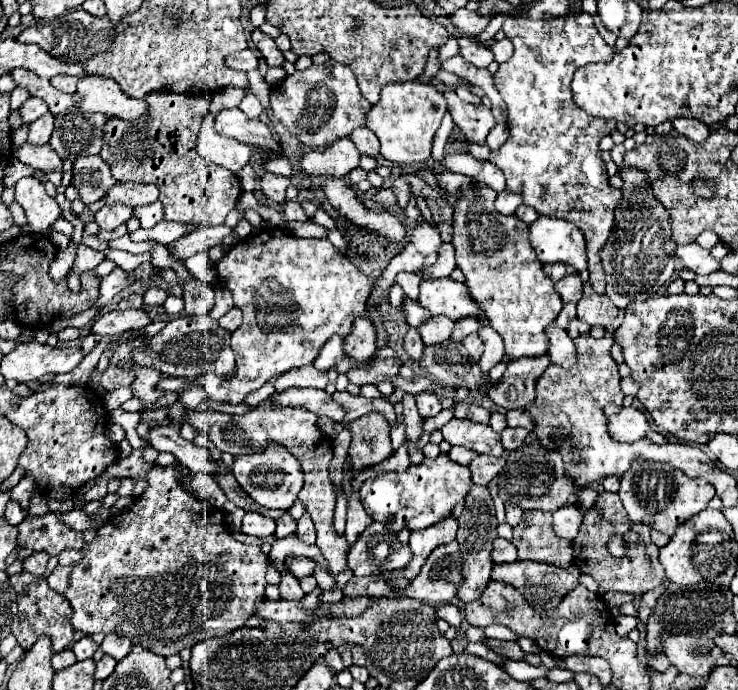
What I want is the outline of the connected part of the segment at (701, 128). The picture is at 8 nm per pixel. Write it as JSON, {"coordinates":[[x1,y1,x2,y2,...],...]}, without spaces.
{"coordinates":[[675,118,673,128,681,136,685,136,685,138,697,142,697,144,701,144,709,136,709,126,703,124,701,120,697,120,697,118]]}

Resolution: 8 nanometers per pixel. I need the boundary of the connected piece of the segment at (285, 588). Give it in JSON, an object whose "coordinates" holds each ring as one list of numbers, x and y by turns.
{"coordinates":[[289,572,281,576,279,588,281,588,281,596,283,596,285,600,301,600,303,594,305,594,305,592,301,590,301,586,299,586,299,580,297,580,295,576,291,576]]}

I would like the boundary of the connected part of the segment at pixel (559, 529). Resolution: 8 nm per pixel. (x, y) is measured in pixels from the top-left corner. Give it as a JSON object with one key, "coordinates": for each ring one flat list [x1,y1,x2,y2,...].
{"coordinates":[[575,504,563,506,563,508,553,512,553,530,563,540,571,542,577,536,581,522,583,522,583,516]]}

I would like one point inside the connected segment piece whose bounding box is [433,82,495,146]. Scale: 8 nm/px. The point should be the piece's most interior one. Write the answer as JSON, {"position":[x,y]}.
{"position":[474,120]}

